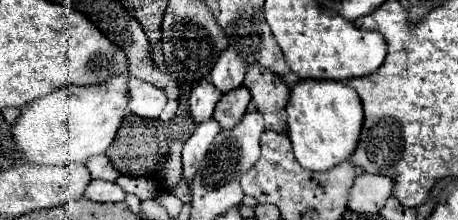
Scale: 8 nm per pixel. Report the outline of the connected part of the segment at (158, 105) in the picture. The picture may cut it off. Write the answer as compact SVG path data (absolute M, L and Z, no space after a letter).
M136 77L128 79L128 93L130 93L130 101L128 101L130 111L146 119L158 119L158 115L162 113L168 101L164 91Z

